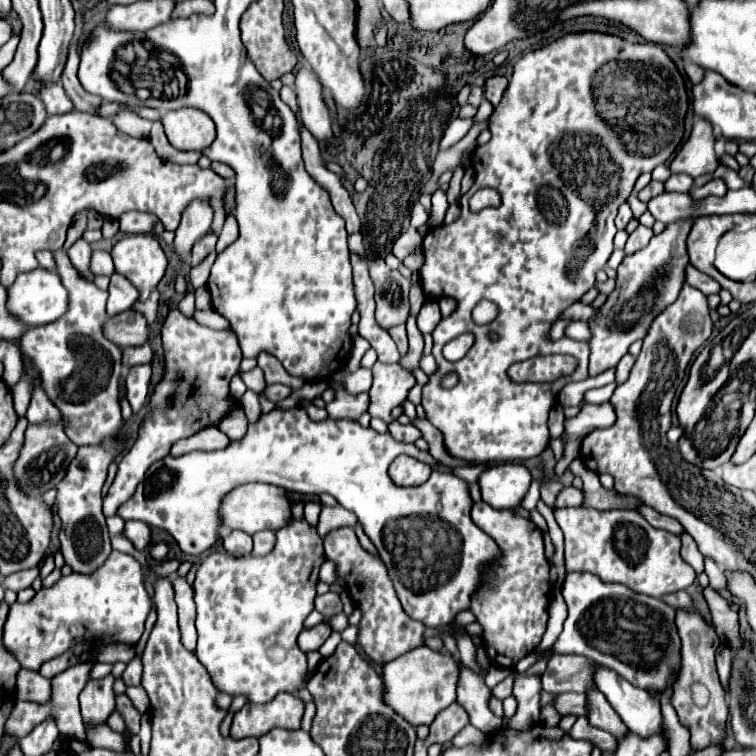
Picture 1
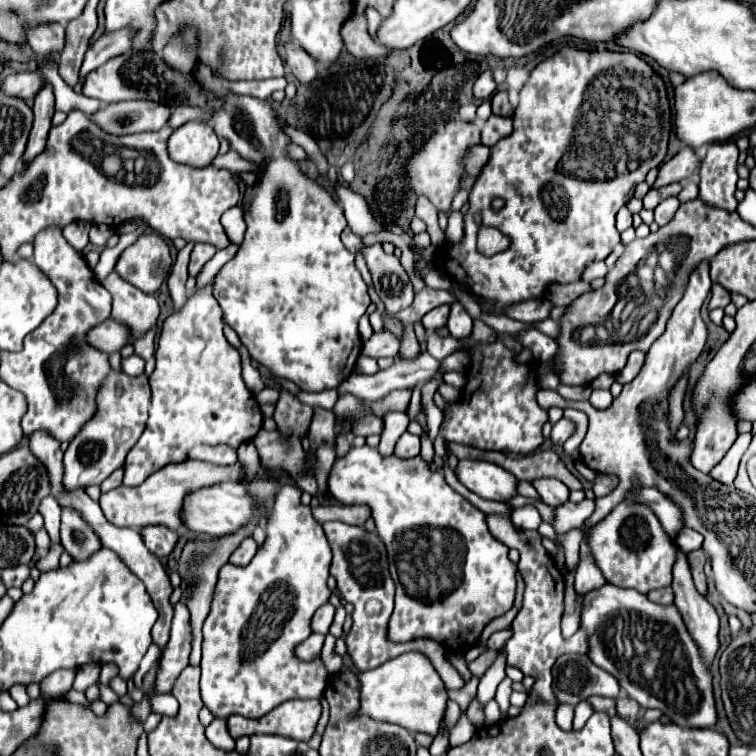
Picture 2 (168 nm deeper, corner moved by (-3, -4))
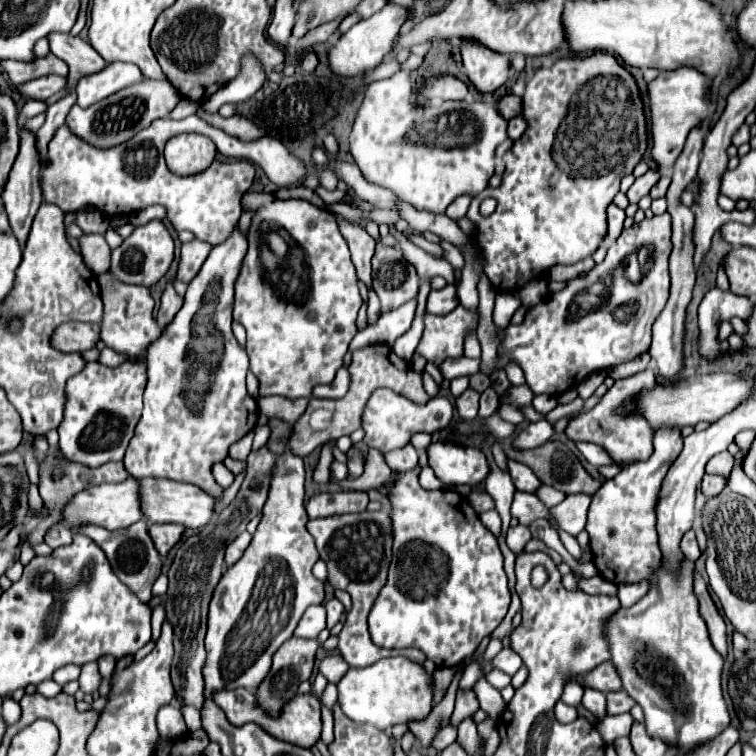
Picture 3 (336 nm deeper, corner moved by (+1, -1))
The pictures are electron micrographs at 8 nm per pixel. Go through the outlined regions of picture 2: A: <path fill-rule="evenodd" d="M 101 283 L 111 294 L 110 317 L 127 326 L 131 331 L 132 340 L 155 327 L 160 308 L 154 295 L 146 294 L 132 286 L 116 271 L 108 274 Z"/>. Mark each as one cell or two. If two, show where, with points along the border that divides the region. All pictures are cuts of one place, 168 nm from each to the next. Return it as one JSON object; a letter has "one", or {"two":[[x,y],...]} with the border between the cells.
{"A":"one"}

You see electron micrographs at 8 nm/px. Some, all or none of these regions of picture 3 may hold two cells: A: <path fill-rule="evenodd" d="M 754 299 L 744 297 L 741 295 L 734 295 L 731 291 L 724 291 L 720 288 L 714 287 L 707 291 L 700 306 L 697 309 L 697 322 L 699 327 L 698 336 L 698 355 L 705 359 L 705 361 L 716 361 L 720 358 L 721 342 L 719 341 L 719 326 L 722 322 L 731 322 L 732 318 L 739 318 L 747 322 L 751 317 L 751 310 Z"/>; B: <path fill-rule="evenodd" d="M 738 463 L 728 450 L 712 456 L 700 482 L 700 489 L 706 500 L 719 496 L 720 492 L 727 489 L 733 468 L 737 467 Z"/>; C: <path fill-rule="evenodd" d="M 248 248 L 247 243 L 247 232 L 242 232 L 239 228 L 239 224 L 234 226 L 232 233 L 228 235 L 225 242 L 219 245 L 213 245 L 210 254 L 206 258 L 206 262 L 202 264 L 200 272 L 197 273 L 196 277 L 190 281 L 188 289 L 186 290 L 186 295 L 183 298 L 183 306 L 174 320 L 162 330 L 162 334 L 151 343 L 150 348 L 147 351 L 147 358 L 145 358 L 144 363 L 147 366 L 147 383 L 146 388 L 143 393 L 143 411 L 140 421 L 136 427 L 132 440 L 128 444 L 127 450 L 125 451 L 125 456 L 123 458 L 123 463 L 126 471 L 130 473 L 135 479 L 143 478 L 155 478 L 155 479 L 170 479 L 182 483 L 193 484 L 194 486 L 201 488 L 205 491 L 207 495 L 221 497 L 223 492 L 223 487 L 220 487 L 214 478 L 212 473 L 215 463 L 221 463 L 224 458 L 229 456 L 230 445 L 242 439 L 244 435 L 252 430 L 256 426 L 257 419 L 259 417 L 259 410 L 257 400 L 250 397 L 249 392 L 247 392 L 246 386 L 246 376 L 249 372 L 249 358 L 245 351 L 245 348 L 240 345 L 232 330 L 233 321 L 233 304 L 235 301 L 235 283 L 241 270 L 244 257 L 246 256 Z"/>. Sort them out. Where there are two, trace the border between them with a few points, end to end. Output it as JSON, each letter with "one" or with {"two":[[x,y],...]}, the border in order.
{"A":"one","B":{"two":[[705,474],[720,475],[724,479],[726,486]]},"C":"one"}

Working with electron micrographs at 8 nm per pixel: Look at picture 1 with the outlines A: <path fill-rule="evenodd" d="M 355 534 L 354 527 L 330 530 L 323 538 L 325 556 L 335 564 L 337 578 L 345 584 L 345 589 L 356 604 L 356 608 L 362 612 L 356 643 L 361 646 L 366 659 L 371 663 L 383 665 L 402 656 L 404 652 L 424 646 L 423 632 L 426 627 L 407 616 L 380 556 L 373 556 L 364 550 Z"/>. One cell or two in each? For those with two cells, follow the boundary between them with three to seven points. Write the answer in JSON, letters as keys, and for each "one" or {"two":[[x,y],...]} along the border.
{"A":"one"}

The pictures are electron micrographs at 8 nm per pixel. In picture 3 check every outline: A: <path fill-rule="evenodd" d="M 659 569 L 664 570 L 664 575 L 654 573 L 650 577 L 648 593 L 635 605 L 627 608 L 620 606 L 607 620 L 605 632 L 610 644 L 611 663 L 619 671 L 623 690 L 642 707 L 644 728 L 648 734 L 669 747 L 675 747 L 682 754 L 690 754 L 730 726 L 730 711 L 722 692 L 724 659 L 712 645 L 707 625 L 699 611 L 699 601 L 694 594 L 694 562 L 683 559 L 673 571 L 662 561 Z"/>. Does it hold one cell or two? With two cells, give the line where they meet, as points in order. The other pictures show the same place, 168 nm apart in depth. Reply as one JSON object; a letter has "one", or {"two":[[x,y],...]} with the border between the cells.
{"A":"one"}

